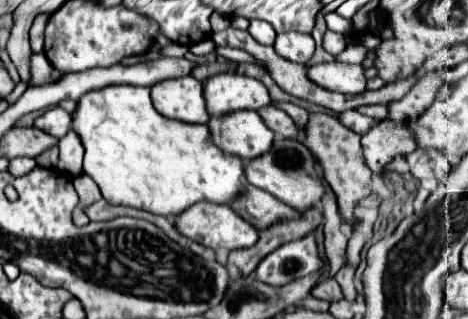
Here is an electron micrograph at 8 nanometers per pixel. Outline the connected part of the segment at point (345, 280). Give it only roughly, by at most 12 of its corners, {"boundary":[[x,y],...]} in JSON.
{"boundary":[[345,258],[335,280],[345,290],[347,300],[355,300],[355,266]]}

